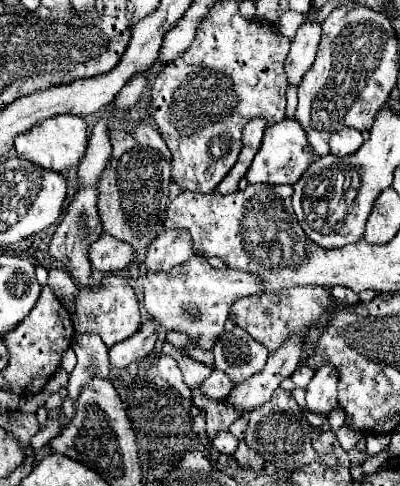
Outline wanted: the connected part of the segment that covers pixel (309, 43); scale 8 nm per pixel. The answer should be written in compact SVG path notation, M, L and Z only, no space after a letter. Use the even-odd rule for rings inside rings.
M316 22L302 24L292 40L290 54L284 62L284 70L286 70L290 86L300 86L302 76L314 64L318 42L320 42L320 24Z

